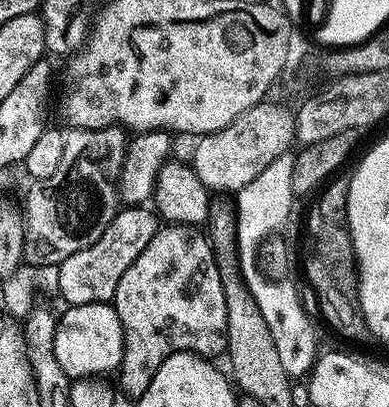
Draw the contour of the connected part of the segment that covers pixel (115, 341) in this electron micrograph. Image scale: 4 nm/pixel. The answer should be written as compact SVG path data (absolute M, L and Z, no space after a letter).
M98 301L84 305L67 305L64 313L58 314L55 323L53 351L57 351L57 363L61 363L61 371L65 371L71 379L99 379L102 373L114 374L123 359L123 328L121 319L117 319L114 304Z

